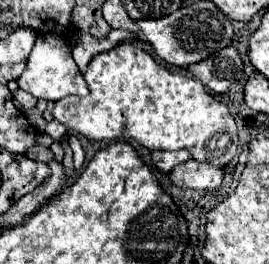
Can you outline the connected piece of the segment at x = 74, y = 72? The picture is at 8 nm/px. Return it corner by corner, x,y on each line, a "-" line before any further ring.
50,33
40,35
36,39
34,49
26,61
26,69
18,77
16,83
20,85
20,89
32,93
36,99
46,99
46,101
60,101
62,97
68,97
68,95
78,95
78,97
88,95
88,85
86,85
78,65
72,59
72,49
70,49
68,41
64,41
62,37
50,35

